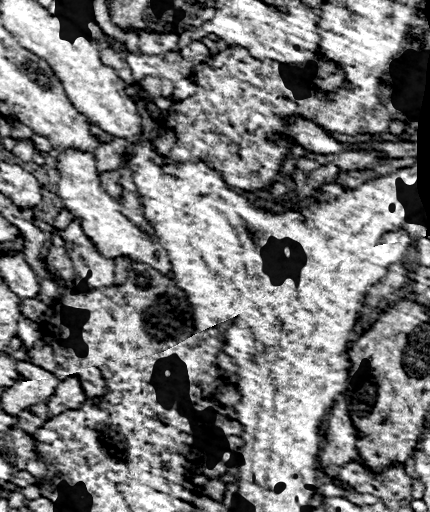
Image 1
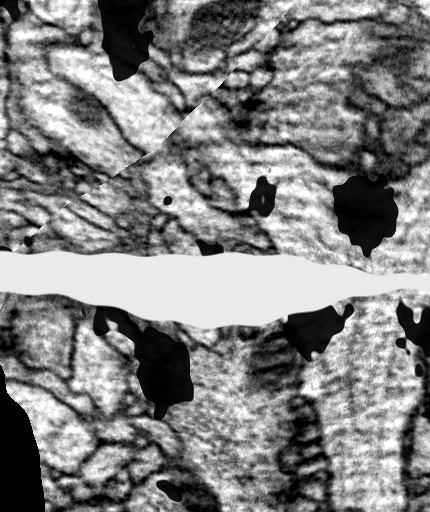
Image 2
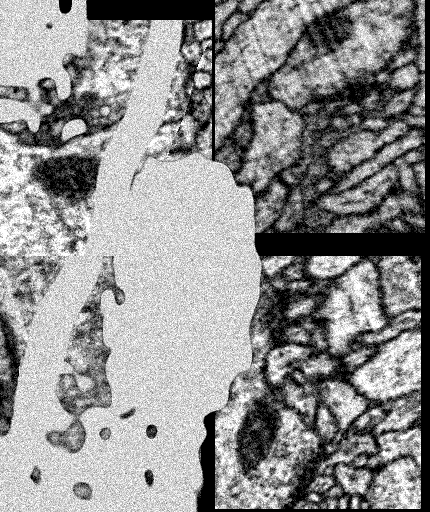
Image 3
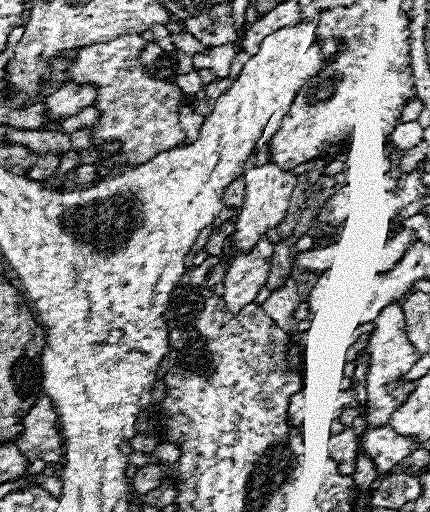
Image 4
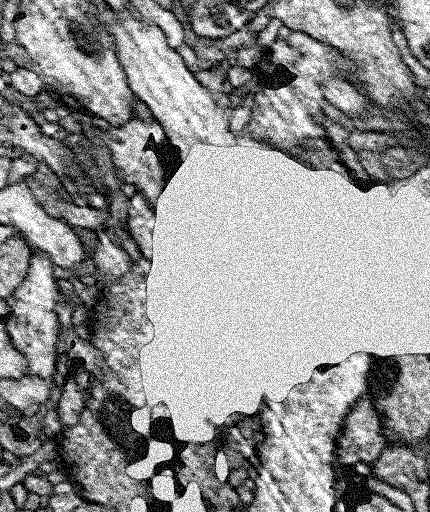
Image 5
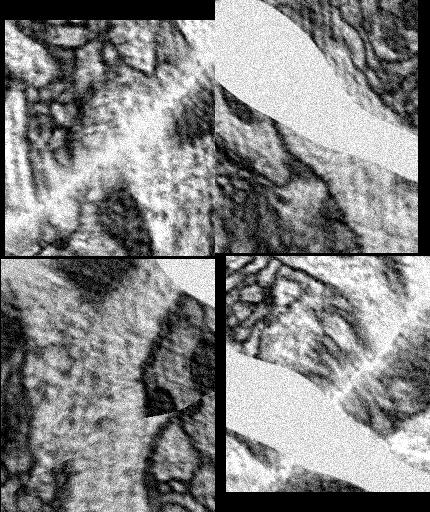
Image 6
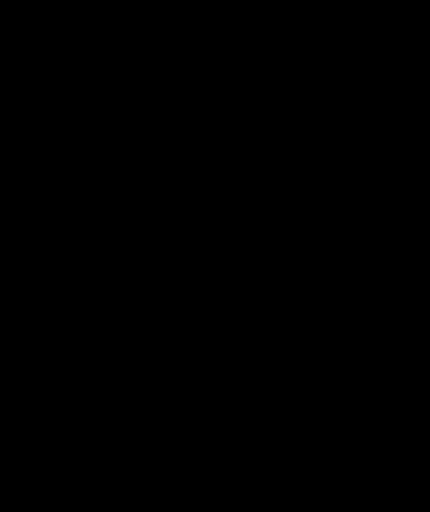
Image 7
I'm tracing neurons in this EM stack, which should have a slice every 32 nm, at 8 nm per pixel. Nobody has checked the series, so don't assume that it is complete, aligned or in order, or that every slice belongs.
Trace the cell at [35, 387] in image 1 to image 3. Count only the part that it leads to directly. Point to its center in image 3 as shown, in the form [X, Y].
[345, 406]

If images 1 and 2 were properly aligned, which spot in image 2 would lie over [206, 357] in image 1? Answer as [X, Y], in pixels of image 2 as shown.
[281, 406]

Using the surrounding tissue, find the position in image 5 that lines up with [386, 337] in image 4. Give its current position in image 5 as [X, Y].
[44, 284]

